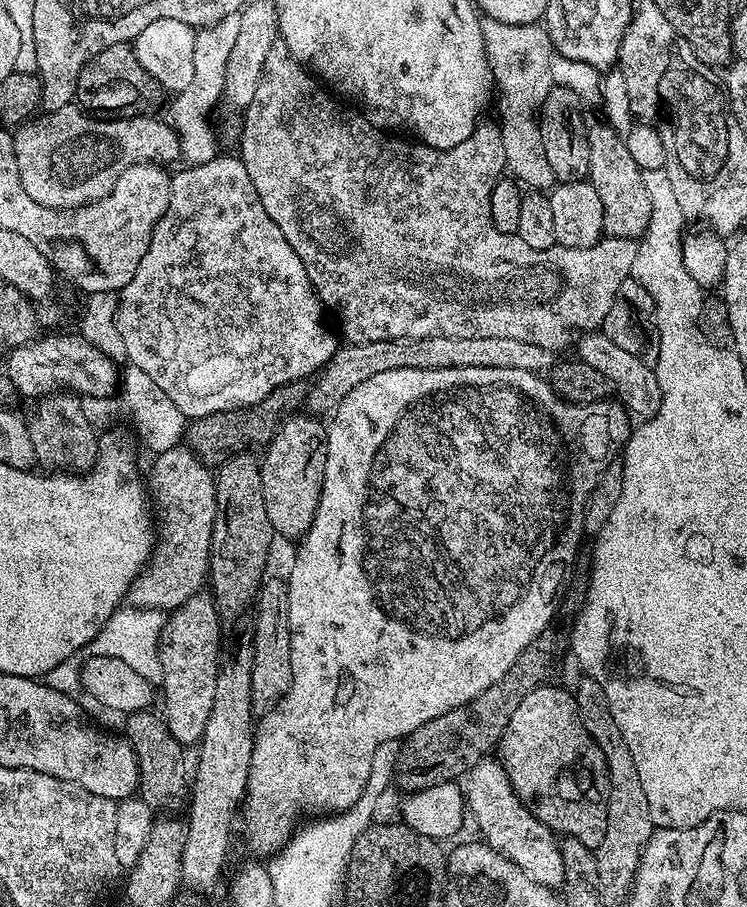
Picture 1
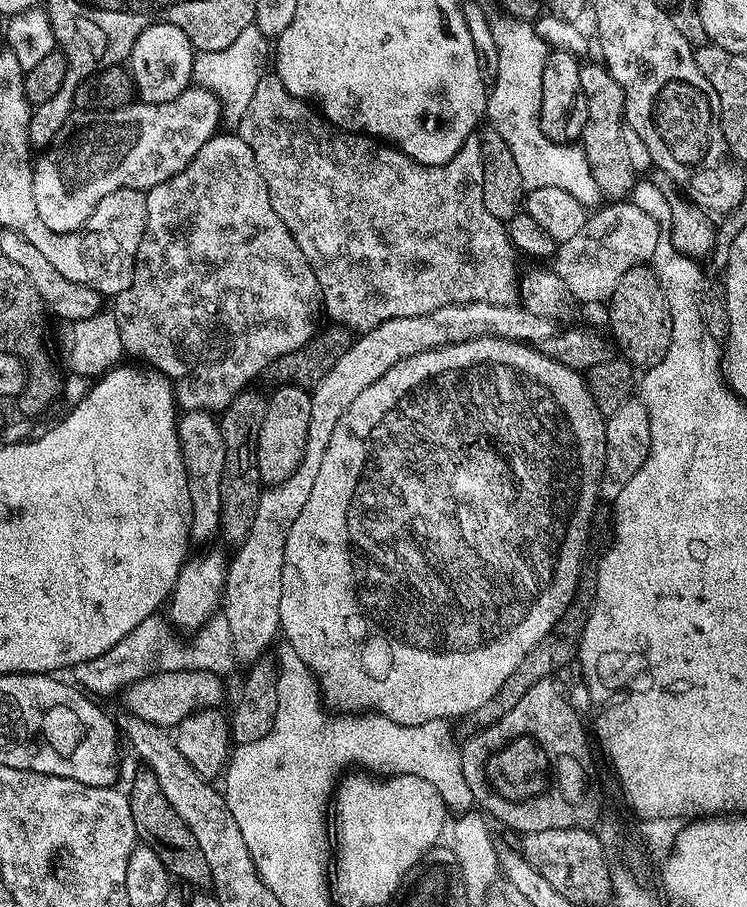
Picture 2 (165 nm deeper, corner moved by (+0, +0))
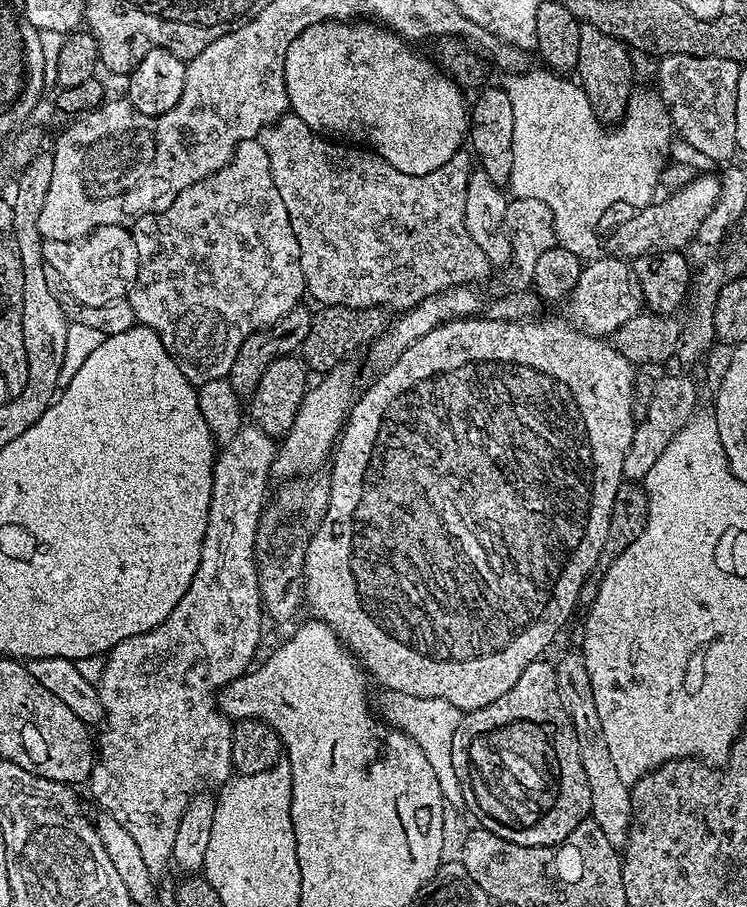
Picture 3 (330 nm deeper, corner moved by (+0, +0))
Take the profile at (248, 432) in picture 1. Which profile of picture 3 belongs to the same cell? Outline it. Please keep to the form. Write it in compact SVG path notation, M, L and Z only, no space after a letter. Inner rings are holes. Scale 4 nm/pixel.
M329 304L313 311L310 334L306 334L306 342L302 342L298 356L309 373L329 372L345 363L349 359L348 355L358 351L363 344L368 344L371 340L379 341L389 324L389 317L383 308L347 308Z

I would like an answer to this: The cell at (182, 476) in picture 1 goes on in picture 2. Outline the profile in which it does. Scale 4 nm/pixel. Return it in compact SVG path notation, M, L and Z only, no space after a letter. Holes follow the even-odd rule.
M208 409L187 410L179 417L180 443L184 446L184 461L188 470L188 485L192 498L191 535L200 540L208 539L221 529L220 483L222 466L226 466L226 442L219 419Z

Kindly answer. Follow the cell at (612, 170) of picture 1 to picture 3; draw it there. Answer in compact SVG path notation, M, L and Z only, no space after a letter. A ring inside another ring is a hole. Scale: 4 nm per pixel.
M585 24L578 34L578 62L574 69L575 75L578 74L578 83L584 89L586 98L594 110L597 120L601 122L616 122L620 117L625 115L628 105L628 98L633 91L632 88L632 56L625 43L616 40L610 34L604 34L601 30L595 29L594 26Z

